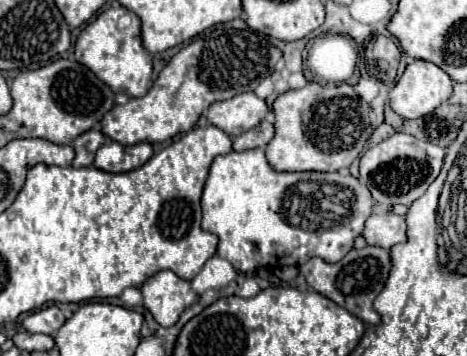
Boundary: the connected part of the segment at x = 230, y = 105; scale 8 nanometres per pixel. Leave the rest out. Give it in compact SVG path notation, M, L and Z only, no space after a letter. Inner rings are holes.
M241 93L227 101L213 103L207 111L207 119L211 125L223 129L229 137L239 137L239 133L259 125L267 111L267 103L255 93Z

